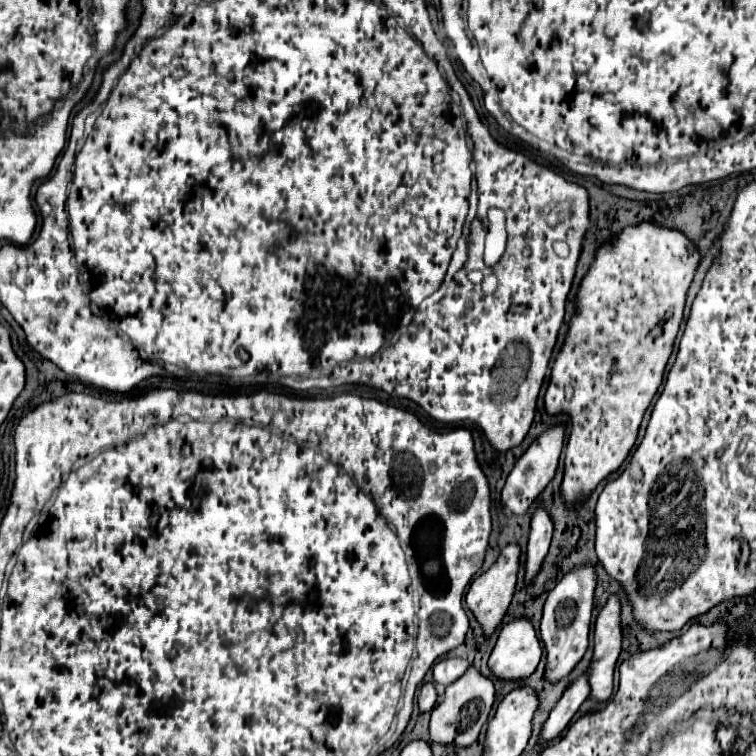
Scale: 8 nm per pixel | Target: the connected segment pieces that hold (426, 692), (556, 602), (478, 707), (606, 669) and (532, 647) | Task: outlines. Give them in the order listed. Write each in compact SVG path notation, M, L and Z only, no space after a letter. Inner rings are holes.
M423 684L421 692L419 692L419 700L417 700L419 710L429 712L435 706L435 700L437 700L437 692L435 692L433 684Z
M583 566L579 570L565 574L563 580L549 592L541 618L541 640L547 652L547 664L543 676L551 684L557 684L561 678L565 678L587 650L595 580L597 580L595 570L591 566Z
M475 668L467 670L465 678L459 678L459 682L453 682L451 686L447 686L445 700L437 708L433 708L431 726L429 726L431 742L453 744L455 748L471 746L477 740L483 724L487 722L487 716L489 716L491 706L493 706L493 700L495 700L493 682L483 678Z
M611 596L605 608L599 612L597 622L595 622L595 646L593 646L593 658L587 670L589 676L589 698L595 702L605 702L613 694L613 672L615 672L615 662L621 652L621 626L619 626L619 598Z
M519 618L505 624L489 656L489 670L495 678L519 684L531 676L541 660L541 644L531 622Z

